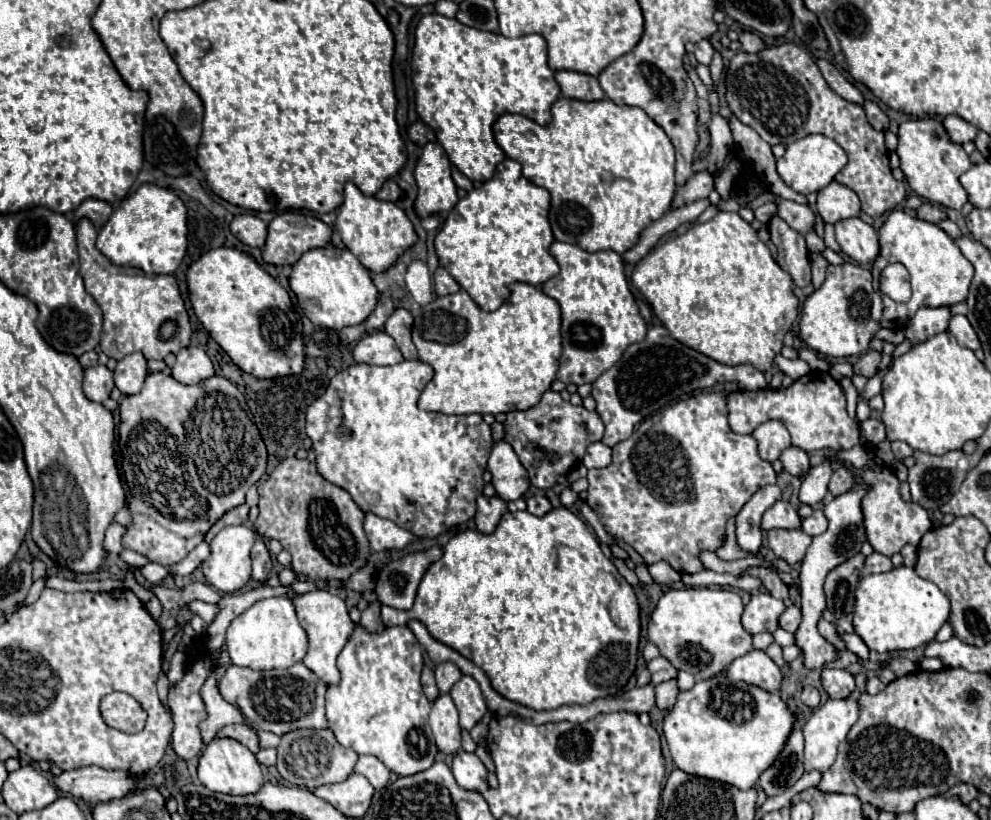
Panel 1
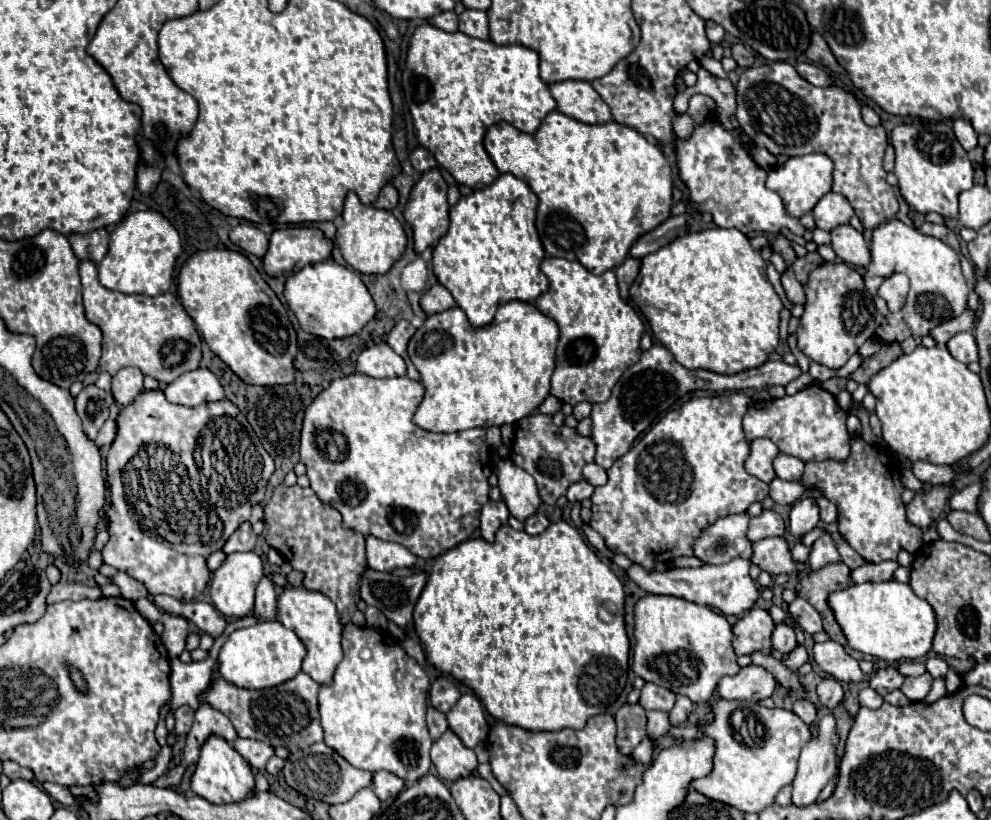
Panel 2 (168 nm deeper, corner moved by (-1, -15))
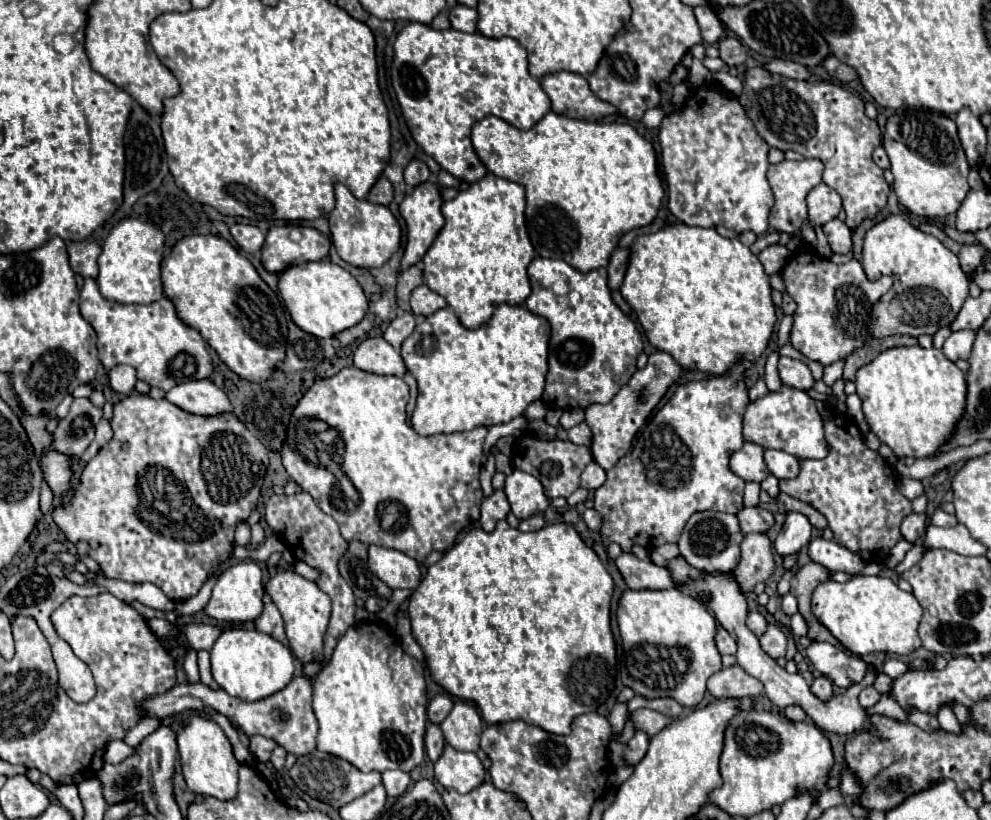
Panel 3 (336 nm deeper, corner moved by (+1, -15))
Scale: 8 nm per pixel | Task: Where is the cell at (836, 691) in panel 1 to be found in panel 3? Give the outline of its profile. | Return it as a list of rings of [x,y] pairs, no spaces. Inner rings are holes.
[[[819,676],[819,678],[815,678],[815,682],[811,684],[811,692],[813,692],[817,698],[821,698],[821,700],[829,700],[829,698],[833,696],[833,684],[831,684],[829,678]]]

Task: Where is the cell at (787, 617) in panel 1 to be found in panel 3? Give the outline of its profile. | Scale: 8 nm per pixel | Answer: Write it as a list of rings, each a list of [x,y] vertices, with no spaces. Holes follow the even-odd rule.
[[[769,624],[765,634],[759,638],[761,648],[771,656],[771,658],[781,658],[785,656],[785,646],[787,646],[787,636],[783,634],[781,628],[777,628],[775,624]]]

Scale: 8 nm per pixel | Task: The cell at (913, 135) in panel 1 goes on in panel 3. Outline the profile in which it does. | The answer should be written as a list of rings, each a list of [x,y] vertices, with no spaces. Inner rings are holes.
[[[925,108],[899,110],[887,118],[883,148],[891,160],[891,172],[895,176],[893,190],[909,212],[927,218],[957,212],[969,192],[969,164],[953,118]]]

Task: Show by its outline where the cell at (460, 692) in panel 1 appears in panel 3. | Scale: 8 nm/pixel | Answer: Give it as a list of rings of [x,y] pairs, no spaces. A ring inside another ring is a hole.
[[[457,700],[449,716],[441,722],[441,730],[447,744],[453,746],[455,750],[477,752],[483,720],[471,702]]]

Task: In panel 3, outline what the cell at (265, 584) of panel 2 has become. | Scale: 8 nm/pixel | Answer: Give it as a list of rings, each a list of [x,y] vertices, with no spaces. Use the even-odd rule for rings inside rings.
[[[265,596],[263,600],[265,600],[265,610],[263,610],[263,614],[253,622],[253,624],[255,624],[255,628],[257,628],[259,632],[265,632],[265,634],[273,636],[275,640],[279,640],[281,644],[285,644],[285,646],[289,648],[287,638],[285,638],[283,618],[281,618],[281,614],[279,614],[277,606],[273,604],[273,600],[271,600],[269,596]]]

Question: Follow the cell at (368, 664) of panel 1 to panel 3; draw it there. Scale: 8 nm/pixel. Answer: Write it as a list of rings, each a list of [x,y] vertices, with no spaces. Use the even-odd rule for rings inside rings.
[[[361,622],[361,624],[355,624],[351,626],[343,636],[341,640],[337,642],[335,650],[333,650],[333,656],[329,660],[329,664],[317,674],[317,678],[313,680],[313,712],[319,720],[319,736],[317,736],[317,750],[321,752],[329,752],[333,756],[339,756],[347,762],[351,762],[355,768],[359,768],[361,772],[371,772],[371,770],[377,770],[377,772],[385,772],[385,770],[403,770],[403,772],[411,772],[415,766],[419,766],[425,758],[425,748],[423,748],[423,734],[425,734],[425,722],[427,722],[427,694],[425,694],[425,678],[423,678],[423,668],[421,664],[403,652],[403,648],[399,646],[399,642],[393,638],[393,634],[383,628],[381,624],[377,622]]]

